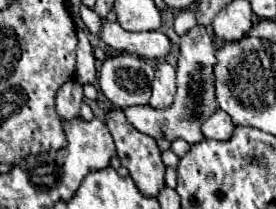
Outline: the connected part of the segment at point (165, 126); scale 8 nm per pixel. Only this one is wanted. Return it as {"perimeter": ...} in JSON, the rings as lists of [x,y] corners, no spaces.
{"perimeter":[[[196,26],[186,36],[182,36],[180,58],[178,58],[178,68],[176,68],[180,74],[180,86],[178,86],[172,106],[168,106],[168,108],[152,108],[152,106],[126,108],[124,114],[126,114],[128,122],[136,130],[140,130],[152,138],[166,138],[168,142],[182,138],[188,144],[196,144],[196,142],[204,140],[202,124],[218,110],[218,102],[214,96],[214,72],[212,72],[214,64],[216,64],[214,52],[216,52],[216,48],[214,48],[212,36],[208,34],[208,30],[204,26]]]}

